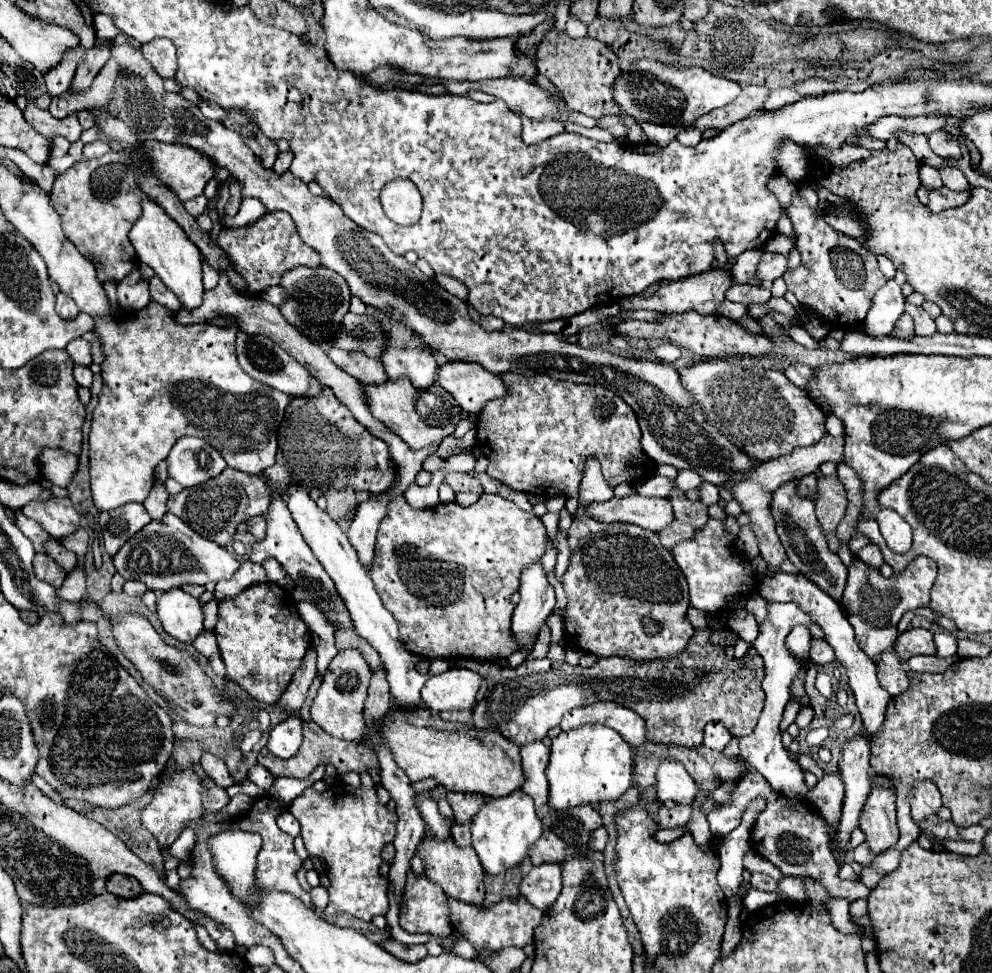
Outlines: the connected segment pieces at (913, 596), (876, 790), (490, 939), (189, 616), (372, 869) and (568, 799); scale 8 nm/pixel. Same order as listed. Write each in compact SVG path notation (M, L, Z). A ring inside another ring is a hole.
M854 556L852 564L848 566L848 584L840 606L844 608L848 622L856 632L856 642L872 660L876 660L880 652L892 650L898 632L896 624L904 612L928 606L930 588L934 580L936 580L936 564L930 558L912 560L904 572L892 574L888 580L880 574L878 568L866 566L862 560L858 560L858 556Z
M882 786L872 788L860 816L860 828L864 830L866 842L872 853L879 855L890 846L896 846L900 832L896 824L896 794L892 790ZM876 832L886 832L886 834L876 834Z
M518 896L516 900L504 898L492 908L484 906L474 906L474 904L464 904L462 900L448 898L448 908L450 908L450 924L456 932L460 932L466 940L476 950L502 950L506 946L516 946L524 948L528 940L534 940L534 928L540 924L542 910L532 906L524 896Z
M172 588L158 596L158 616L164 624L164 630L180 640L194 642L194 638L202 632L202 610L198 598L190 596L182 588Z
M370 774L362 776L362 788L338 784L324 794L308 788L292 802L290 812L302 826L302 838L310 856L324 860L330 878L330 902L326 918L346 912L360 920L372 922L374 916L388 912L388 880L380 874L380 850L396 836L396 812L390 812L376 798Z
M594 724L594 726L582 726L576 730L560 732L558 738L552 740L552 752L550 752L550 764L546 768L546 776L550 782L550 800L548 806L554 810L568 810L580 804L600 804L608 800L620 798L630 786L632 786L632 748L628 742L616 732L610 730L608 726Z

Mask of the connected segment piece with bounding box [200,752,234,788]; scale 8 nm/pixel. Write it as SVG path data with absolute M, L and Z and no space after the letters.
M204 752L204 754L202 754L200 764L202 764L204 772L206 772L206 774L208 774L208 776L218 784L218 786L228 788L228 786L232 786L232 784L234 784L234 778L230 776L230 772L228 772L226 764L224 764L220 758L216 758L214 754Z

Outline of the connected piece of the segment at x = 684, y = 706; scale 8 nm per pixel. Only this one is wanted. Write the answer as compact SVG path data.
M710 628L696 630L686 650L674 658L642 662L614 656L600 658L592 668L556 664L548 658L528 660L518 668L500 668L494 662L462 658L460 666L476 670L488 680L488 692L474 708L474 726L498 728L508 740L522 746L542 740L550 728L560 724L566 712L594 704L596 700L610 700L620 702L644 718L650 742L674 742L698 748L708 722L722 722L732 736L750 734L764 706L762 656L750 650L750 662L728 658L726 644L712 644L710 636Z

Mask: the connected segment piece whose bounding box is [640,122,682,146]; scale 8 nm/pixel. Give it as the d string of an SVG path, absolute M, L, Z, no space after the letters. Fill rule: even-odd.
M640 122L640 128L648 136L648 142L652 142L656 146L668 146L670 140L674 140L674 136L682 130L682 128L658 126L658 124L652 124L652 122Z

